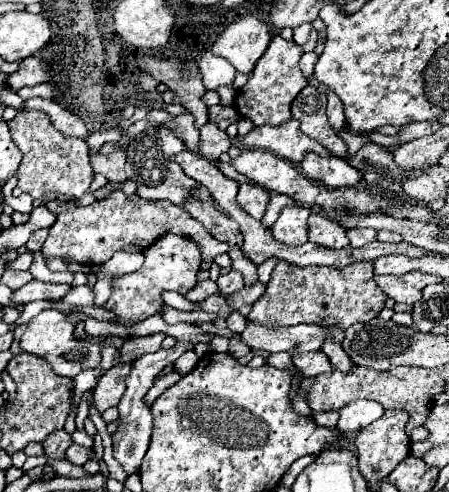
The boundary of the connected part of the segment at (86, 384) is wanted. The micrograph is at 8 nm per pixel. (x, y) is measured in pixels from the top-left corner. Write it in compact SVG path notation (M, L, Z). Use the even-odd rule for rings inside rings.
M97 367L94 369L87 369L83 372L80 372L75 378L75 396L73 400L75 411L77 411L80 399L82 395L93 386L97 384L97 381L102 375L102 368Z

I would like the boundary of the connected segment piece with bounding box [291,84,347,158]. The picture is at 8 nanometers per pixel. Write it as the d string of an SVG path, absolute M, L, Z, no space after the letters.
M307 84L299 92L299 96L293 100L291 112L293 112L293 118L297 118L301 122L301 130L305 134L315 138L325 148L329 148L329 152L333 156L347 158L347 144L329 126L325 106L327 106L327 96L323 92L319 92L317 86Z

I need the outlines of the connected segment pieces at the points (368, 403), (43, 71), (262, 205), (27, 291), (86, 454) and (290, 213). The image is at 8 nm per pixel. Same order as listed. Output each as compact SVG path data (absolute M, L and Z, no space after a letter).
M353 400L347 406L339 410L339 422L337 428L339 432L359 432L373 420L383 416L383 406L373 402L373 400Z
M29 56L19 64L19 70L15 74L7 76L7 82L9 88L17 92L23 86L37 86L43 82L51 82L51 70L41 58Z
M241 184L239 194L237 194L237 202L255 220L261 220L267 210L267 204L269 204L269 192L263 190L261 186L255 186L255 184Z
M31 280L29 284L15 290L11 294L11 300L19 302L19 304L27 304L27 302L33 302L33 300L59 300L69 290L71 290L71 286L65 286L65 284L51 284L51 282Z
M73 444L69 450L67 450L67 460L75 466L83 466L85 462L89 462L93 458L93 450L91 448L85 448L85 446L79 446L79 444Z
M285 206L273 226L273 238L287 246L301 246L307 242L307 218L311 210L303 206Z

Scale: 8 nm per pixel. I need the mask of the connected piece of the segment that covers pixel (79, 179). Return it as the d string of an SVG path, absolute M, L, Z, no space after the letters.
M23 110L9 122L9 132L13 142L23 154L21 168L17 171L17 186L13 196L27 192L31 198L41 198L47 192L61 192L81 198L91 182L93 168L89 162L89 146L79 138L65 138L55 126L49 122L49 116L37 110Z

